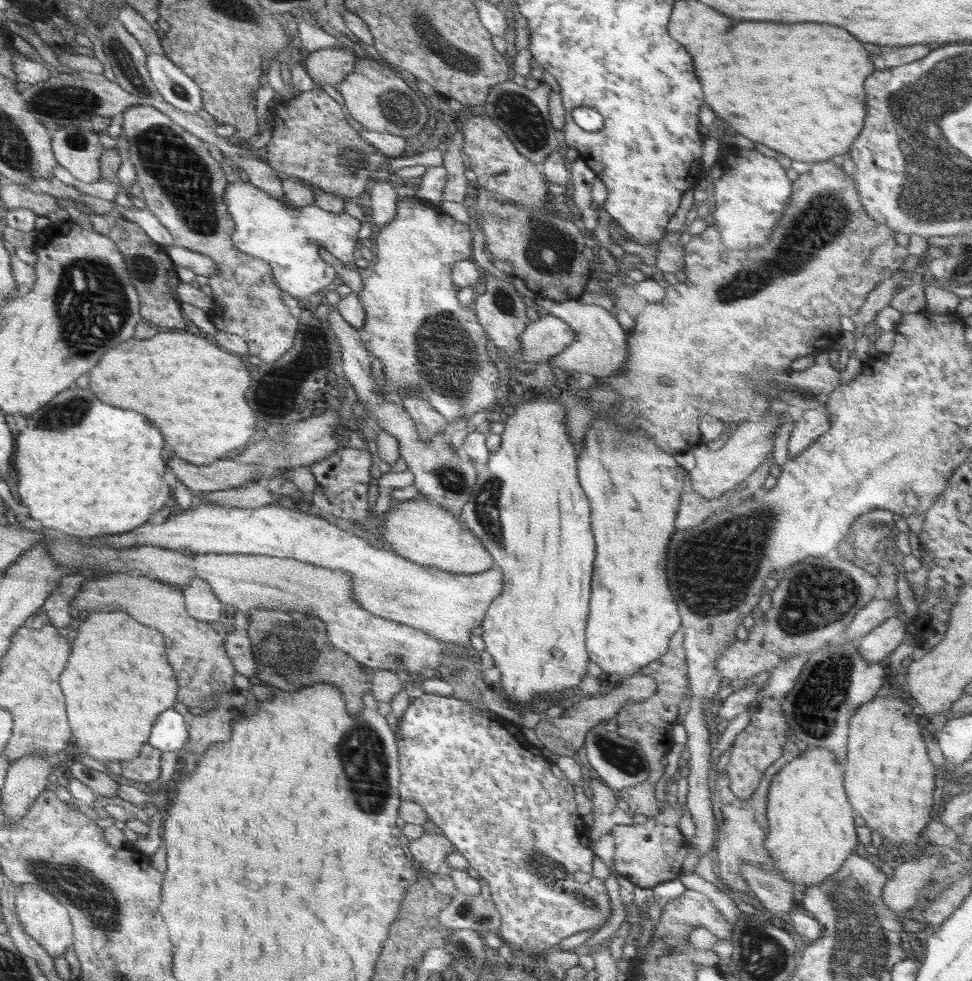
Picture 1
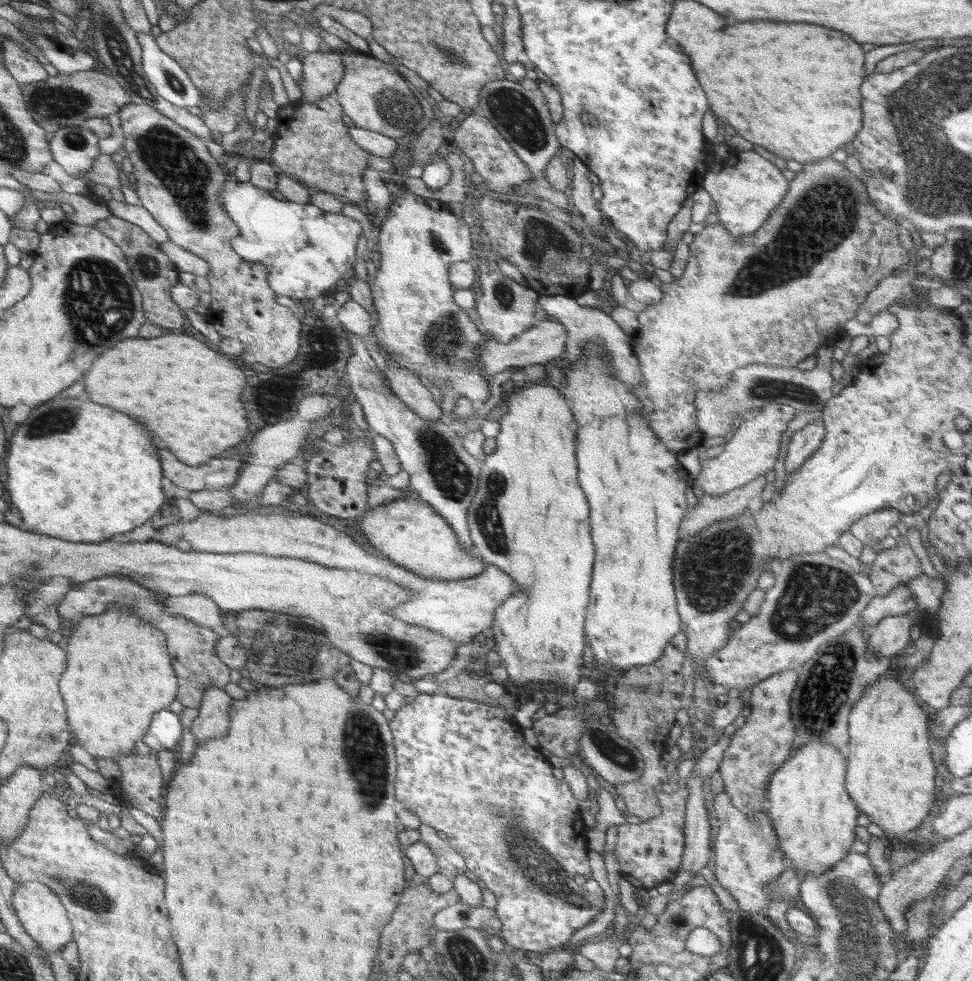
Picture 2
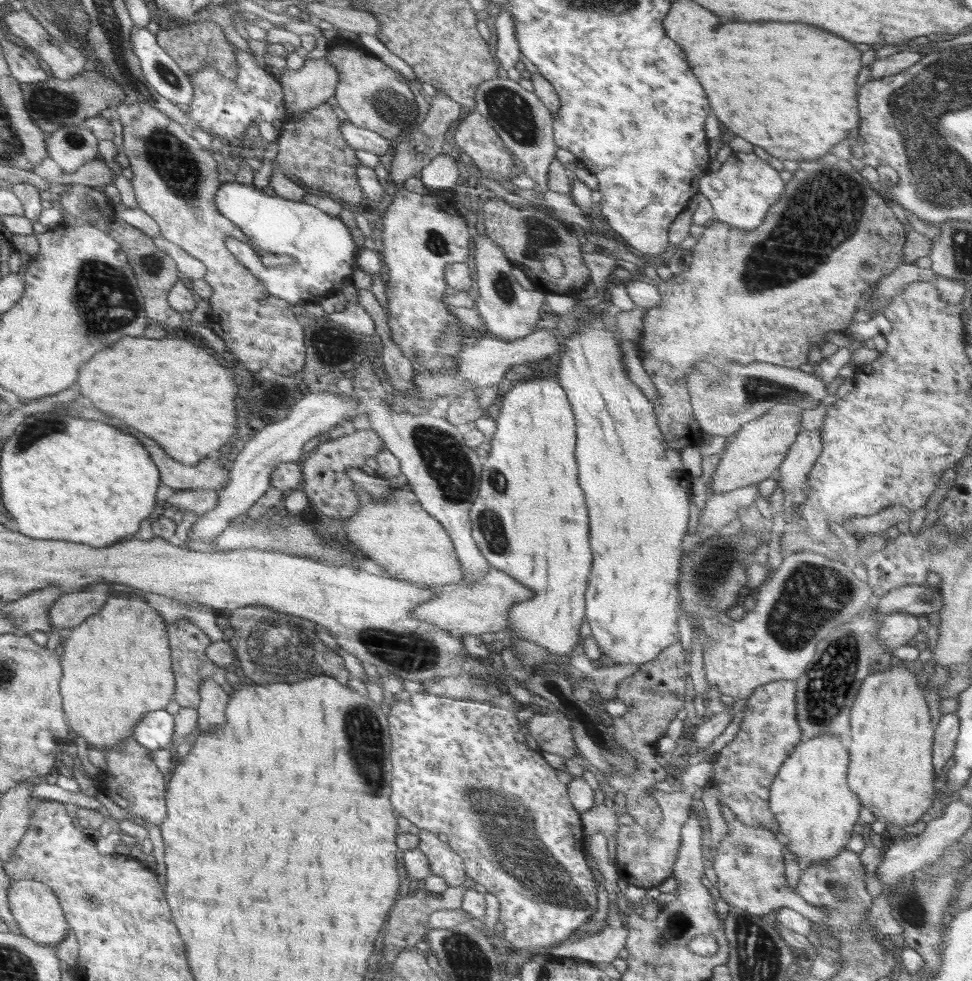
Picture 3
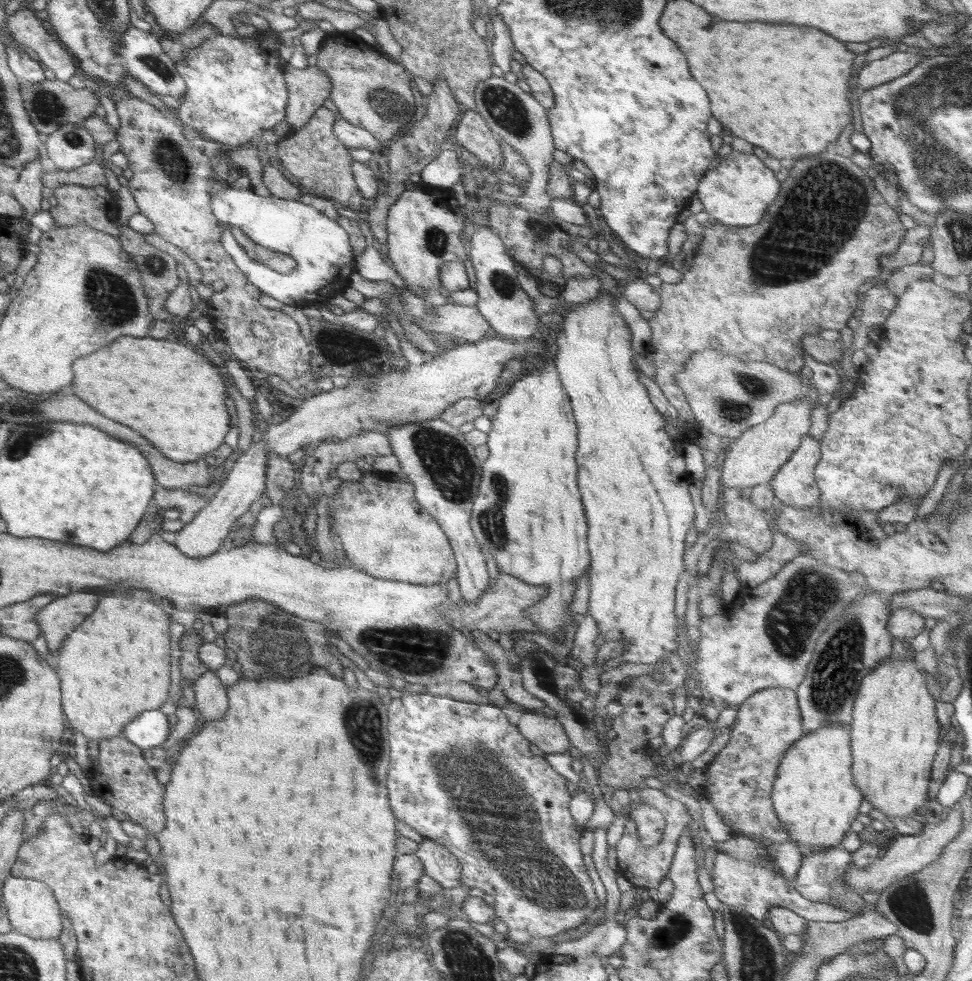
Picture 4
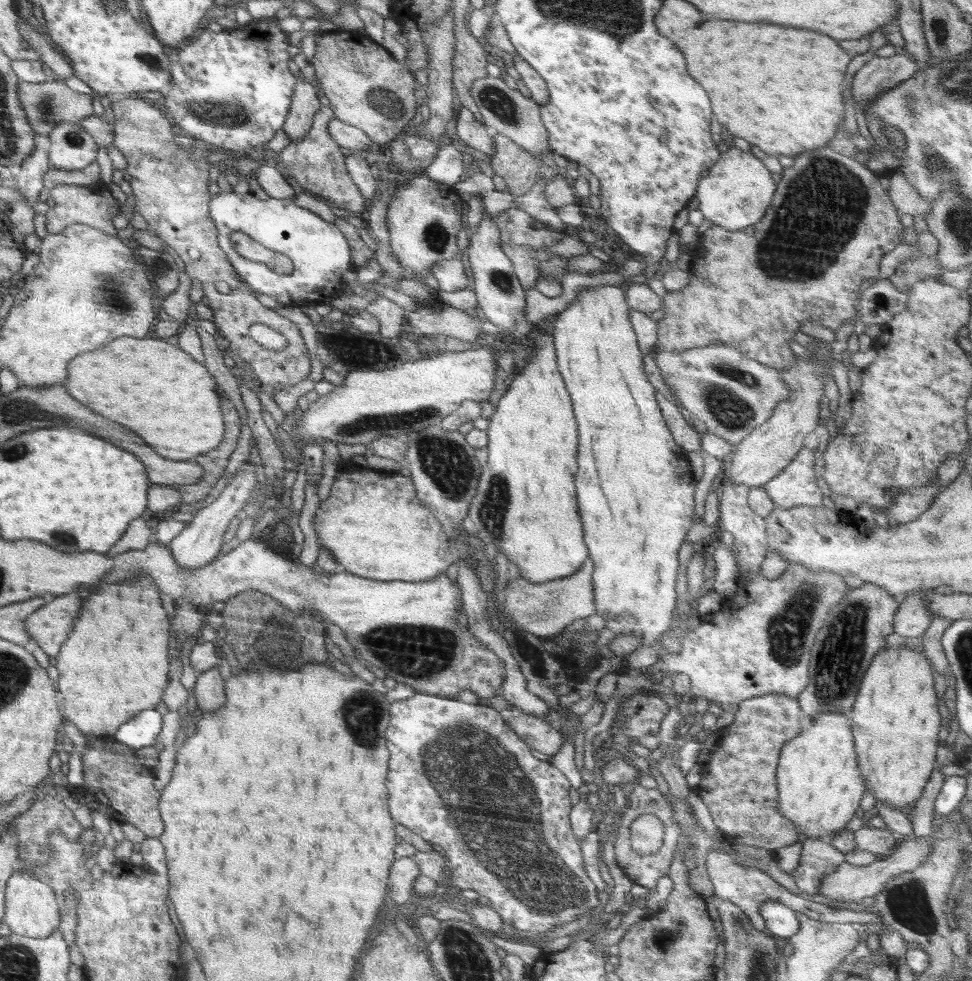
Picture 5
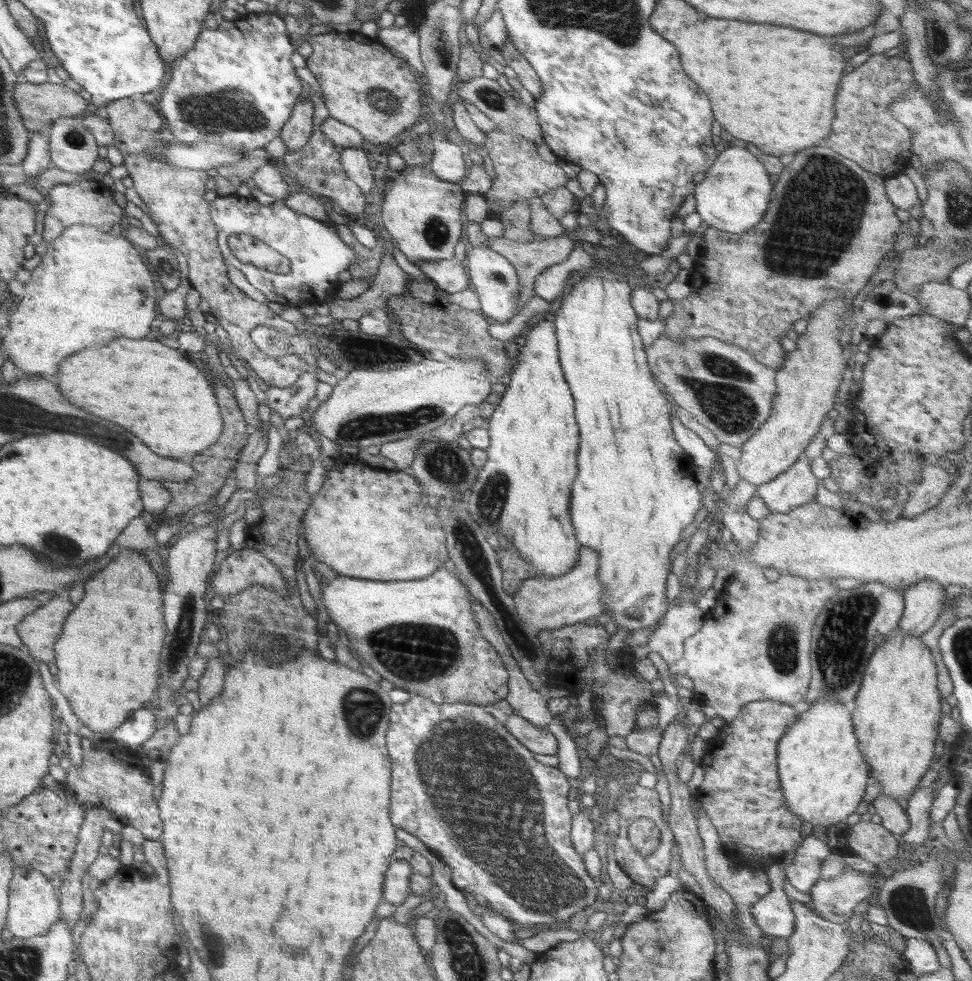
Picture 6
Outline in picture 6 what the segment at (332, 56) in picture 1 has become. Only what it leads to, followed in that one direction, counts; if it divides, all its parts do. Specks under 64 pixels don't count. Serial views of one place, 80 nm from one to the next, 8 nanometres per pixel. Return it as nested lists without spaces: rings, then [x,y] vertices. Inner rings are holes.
[[[311,100],[297,101],[291,112],[291,118],[280,131],[279,137],[287,150],[300,150],[309,142],[314,131],[315,105]]]

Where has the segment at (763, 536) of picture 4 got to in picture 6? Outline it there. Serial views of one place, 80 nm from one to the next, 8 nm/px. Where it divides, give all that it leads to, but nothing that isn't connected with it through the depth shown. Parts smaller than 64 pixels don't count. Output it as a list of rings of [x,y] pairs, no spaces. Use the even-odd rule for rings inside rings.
[[[740,479],[736,487],[726,490],[719,503],[721,522],[730,530],[730,534],[738,540],[738,545],[728,544],[735,562],[736,576],[731,585],[717,596],[716,605],[703,615],[703,625],[700,630],[683,640],[683,655],[669,667],[669,672],[688,676],[693,682],[692,692],[696,700],[714,708],[718,719],[730,723],[736,719],[741,708],[757,700],[777,700],[786,704],[798,704],[810,684],[810,636],[812,618],[825,606],[825,602],[840,589],[834,588],[832,580],[802,580],[794,576],[782,576],[778,582],[769,582],[762,568],[747,558],[749,548],[758,540],[760,522],[752,519],[748,511],[742,512],[742,507],[756,493],[756,485],[746,479]]]

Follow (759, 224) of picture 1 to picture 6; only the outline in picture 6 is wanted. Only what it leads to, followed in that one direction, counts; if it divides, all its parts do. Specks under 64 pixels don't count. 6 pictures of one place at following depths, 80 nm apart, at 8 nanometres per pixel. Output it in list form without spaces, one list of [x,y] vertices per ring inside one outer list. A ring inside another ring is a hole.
[[[740,146],[726,148],[712,168],[700,176],[693,192],[696,212],[702,218],[704,226],[718,228],[732,234],[742,234],[748,228],[758,224],[770,204],[772,182],[764,165],[760,164],[748,150]]]

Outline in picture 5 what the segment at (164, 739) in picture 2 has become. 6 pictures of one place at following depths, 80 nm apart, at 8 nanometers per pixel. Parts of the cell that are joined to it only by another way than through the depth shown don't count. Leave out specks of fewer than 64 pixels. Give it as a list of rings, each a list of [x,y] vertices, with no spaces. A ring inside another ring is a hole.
[[[156,709],[140,711],[128,720],[113,736],[119,743],[134,749],[153,746],[158,742],[163,726],[163,716]]]

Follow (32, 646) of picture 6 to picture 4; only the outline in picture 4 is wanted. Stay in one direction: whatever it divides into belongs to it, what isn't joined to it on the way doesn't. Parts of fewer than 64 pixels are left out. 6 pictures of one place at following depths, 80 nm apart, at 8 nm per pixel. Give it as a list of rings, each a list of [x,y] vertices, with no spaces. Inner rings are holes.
[[[82,590],[80,593],[72,593],[56,598],[44,607],[35,621],[39,623],[39,634],[46,639],[48,650],[56,653],[61,648],[65,638],[82,624],[82,620],[92,612],[97,605],[100,595],[90,590]]]

